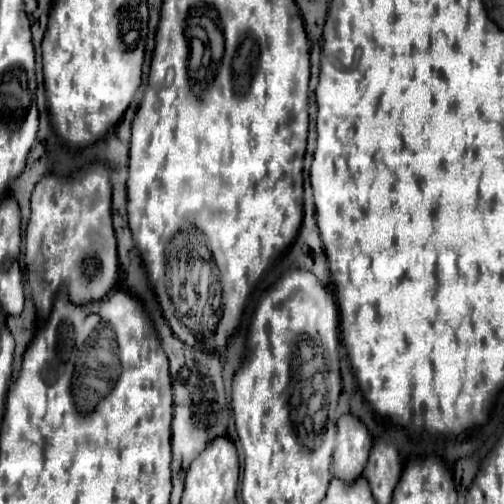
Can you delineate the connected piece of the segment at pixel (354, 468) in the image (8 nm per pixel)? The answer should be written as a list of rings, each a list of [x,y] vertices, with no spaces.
[[[348,413],[342,415],[338,419],[336,447],[332,455],[332,475],[344,483],[352,483],[362,477],[370,449],[372,439],[366,425]]]

